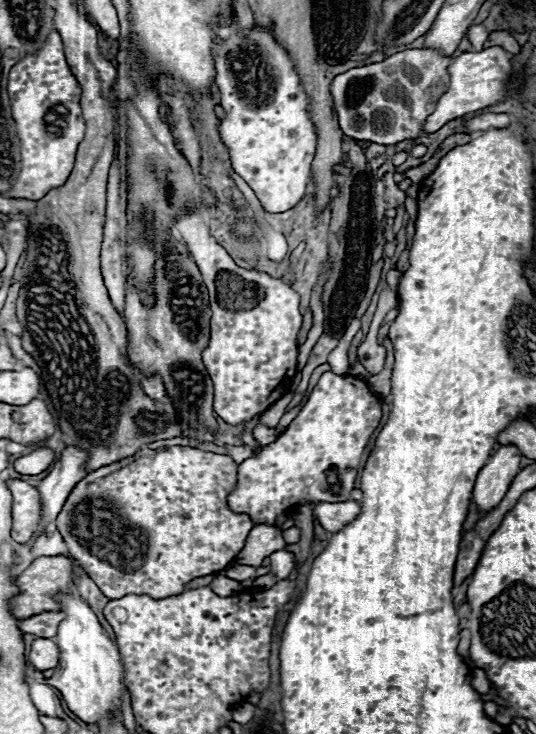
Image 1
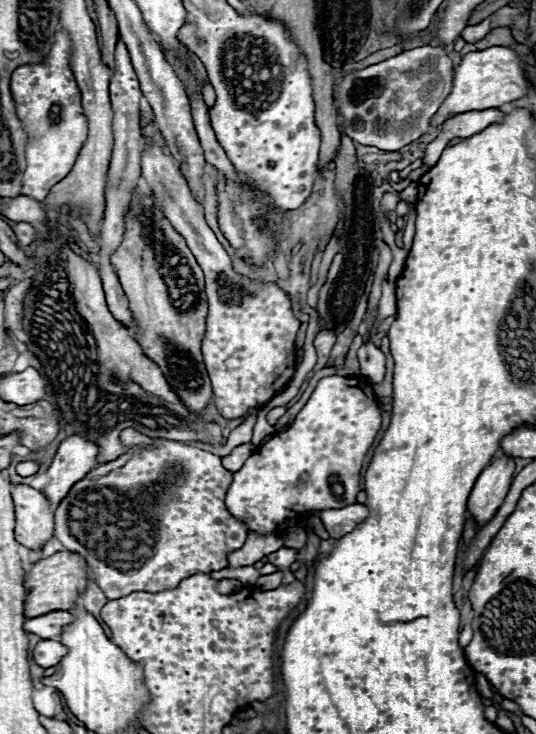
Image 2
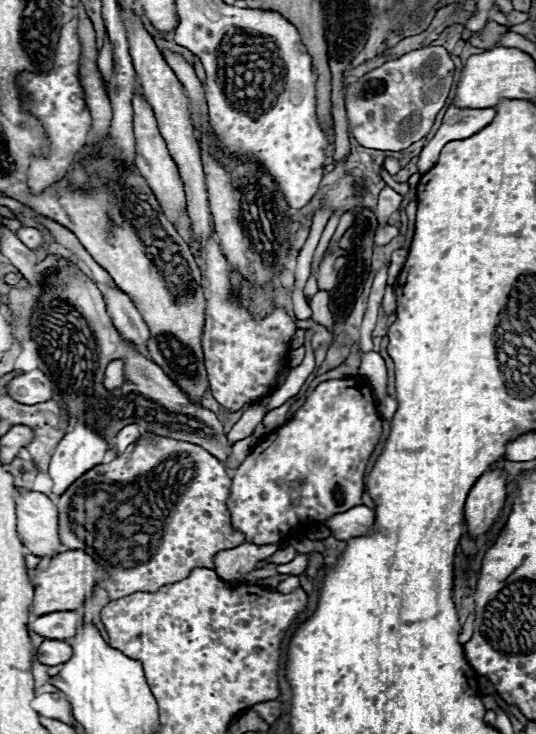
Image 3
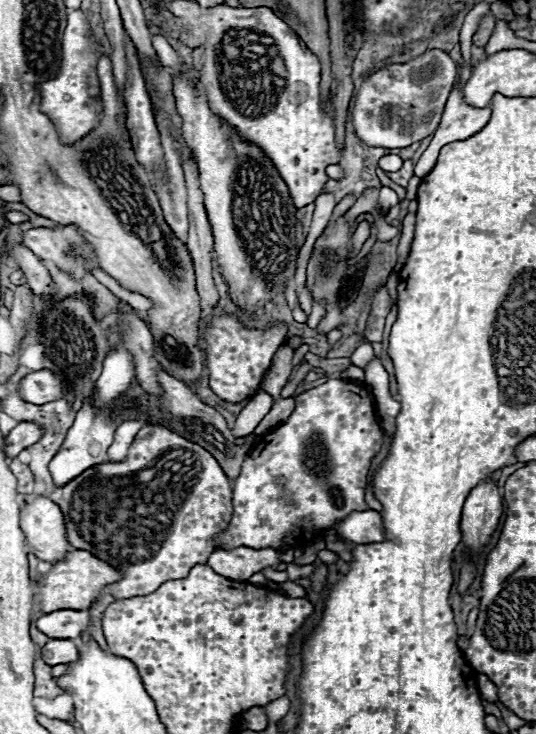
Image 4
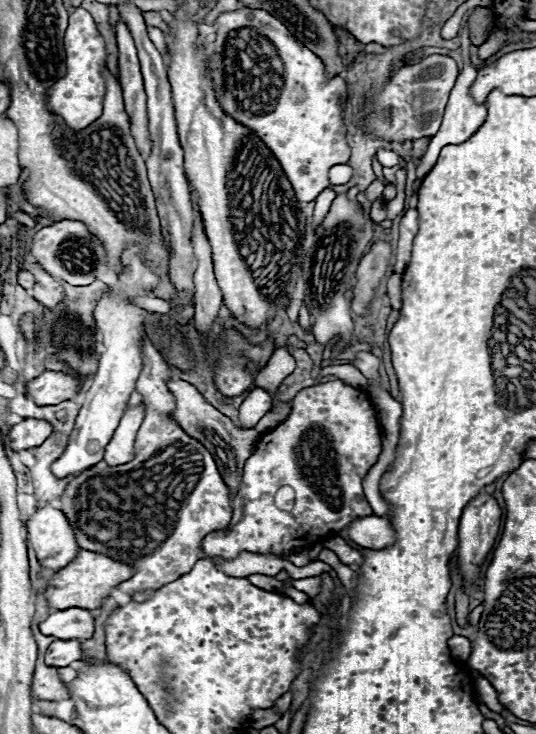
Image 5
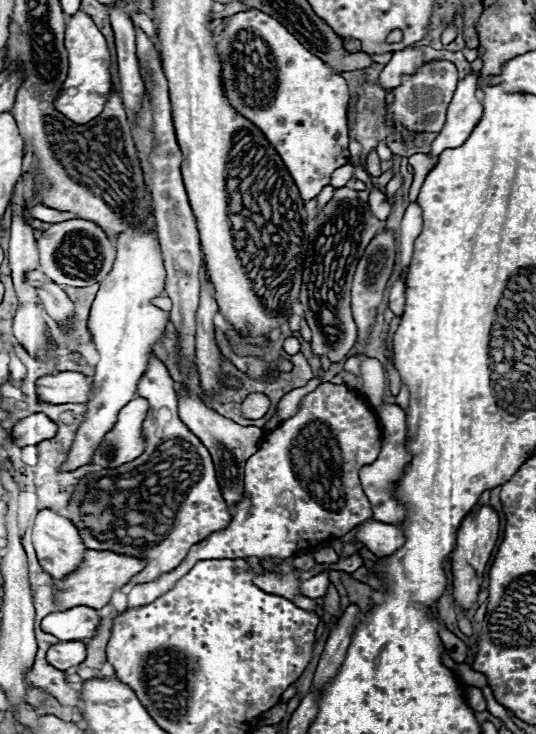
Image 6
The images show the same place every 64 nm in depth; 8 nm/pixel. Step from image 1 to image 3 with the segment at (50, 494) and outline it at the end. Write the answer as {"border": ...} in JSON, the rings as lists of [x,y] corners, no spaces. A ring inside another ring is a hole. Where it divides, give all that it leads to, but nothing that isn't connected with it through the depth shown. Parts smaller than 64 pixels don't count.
{"border":[[[76,424],[76,428],[60,440],[50,460],[48,474],[54,480],[52,494],[64,494],[72,480],[78,480],[84,472],[102,464],[106,450],[108,442],[100,434],[84,424]]]}

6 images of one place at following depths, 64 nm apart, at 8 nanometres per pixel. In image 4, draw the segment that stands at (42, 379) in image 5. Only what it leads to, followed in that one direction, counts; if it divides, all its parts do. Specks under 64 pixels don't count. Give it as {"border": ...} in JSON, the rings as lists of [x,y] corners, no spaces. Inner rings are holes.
{"border":[[[38,370],[18,382],[18,394],[30,404],[46,404],[62,398],[62,380],[50,370]]]}

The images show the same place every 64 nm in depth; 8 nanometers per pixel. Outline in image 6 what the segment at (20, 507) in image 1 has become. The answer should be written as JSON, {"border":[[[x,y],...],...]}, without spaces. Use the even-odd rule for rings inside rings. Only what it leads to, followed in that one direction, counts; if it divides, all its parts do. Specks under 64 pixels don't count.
{"border":[[[48,508],[40,510],[34,520],[32,544],[42,568],[52,578],[60,578],[72,572],[72,568],[80,564],[86,550],[76,526],[68,518]]]}

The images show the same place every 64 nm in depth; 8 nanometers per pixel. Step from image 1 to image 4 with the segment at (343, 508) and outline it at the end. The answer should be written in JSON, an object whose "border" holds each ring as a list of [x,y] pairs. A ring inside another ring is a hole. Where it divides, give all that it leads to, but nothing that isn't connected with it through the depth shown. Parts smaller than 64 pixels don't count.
{"border":[[[356,510],[336,524],[336,532],[342,540],[356,544],[380,542],[384,540],[384,530],[380,524],[380,514],[376,510]]]}

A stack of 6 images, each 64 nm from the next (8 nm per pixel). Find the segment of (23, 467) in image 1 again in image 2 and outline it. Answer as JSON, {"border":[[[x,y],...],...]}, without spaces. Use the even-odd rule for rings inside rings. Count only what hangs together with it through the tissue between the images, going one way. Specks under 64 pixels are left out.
{"border":[[[36,460],[18,462],[18,466],[16,466],[16,472],[18,472],[20,476],[32,476],[32,474],[36,474],[38,470],[40,470],[40,462],[36,462]]]}

